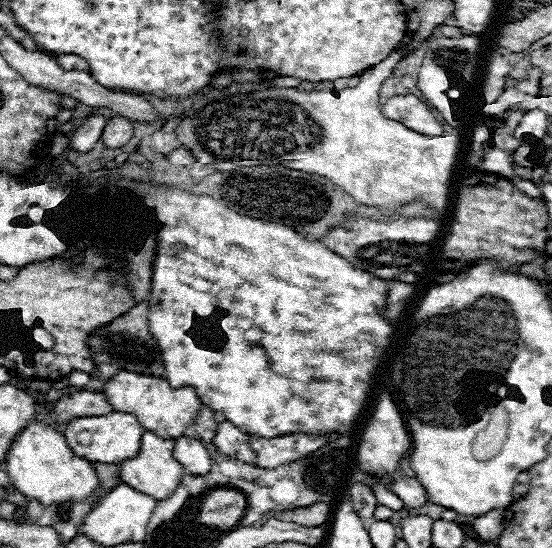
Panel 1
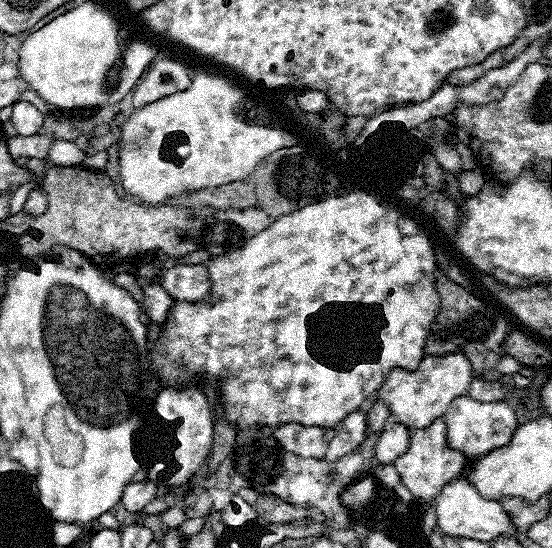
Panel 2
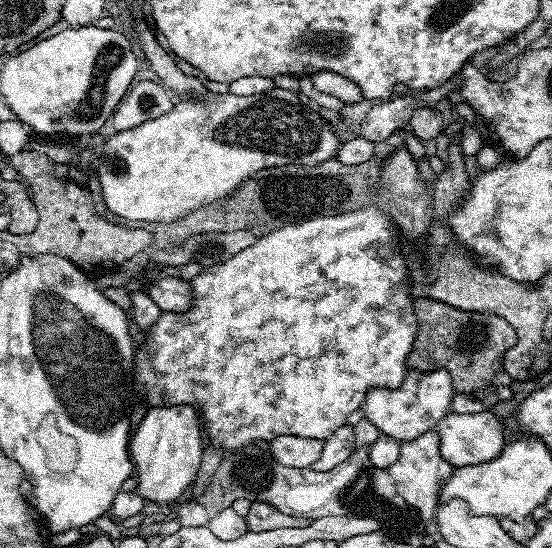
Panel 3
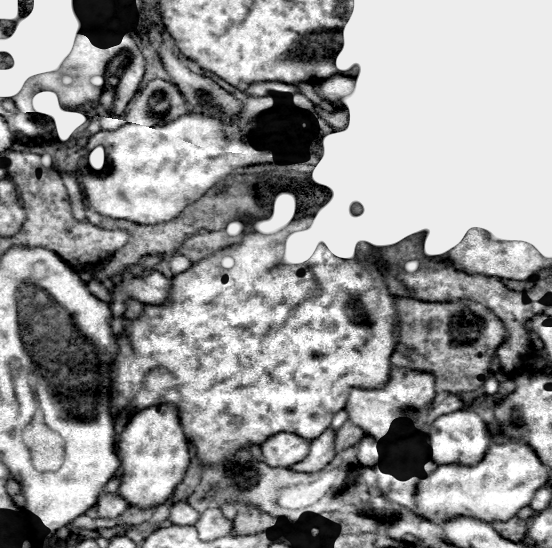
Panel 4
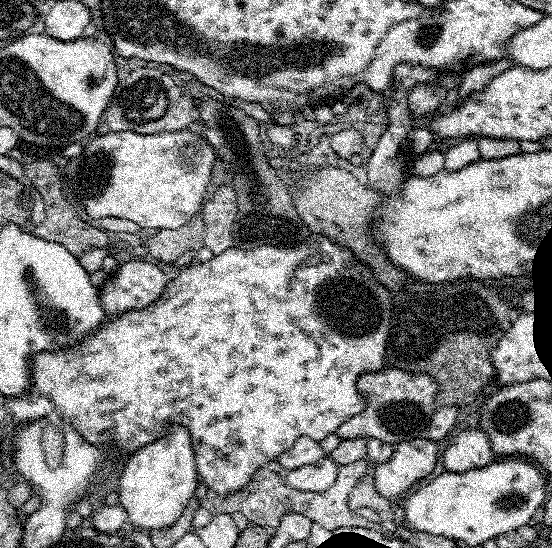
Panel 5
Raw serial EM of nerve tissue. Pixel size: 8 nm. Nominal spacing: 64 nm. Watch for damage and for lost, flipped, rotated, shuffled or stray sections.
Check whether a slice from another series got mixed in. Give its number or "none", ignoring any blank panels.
none

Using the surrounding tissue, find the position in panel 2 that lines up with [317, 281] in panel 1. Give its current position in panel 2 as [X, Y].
[284, 257]

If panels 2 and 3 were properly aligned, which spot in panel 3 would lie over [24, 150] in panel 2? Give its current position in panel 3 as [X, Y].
[11, 166]

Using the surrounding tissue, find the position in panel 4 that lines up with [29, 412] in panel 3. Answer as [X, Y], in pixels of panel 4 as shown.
[17, 410]

